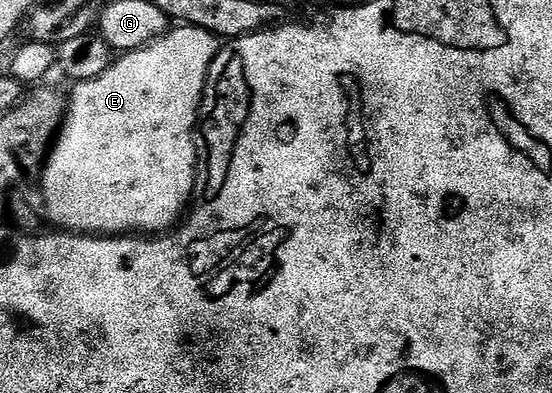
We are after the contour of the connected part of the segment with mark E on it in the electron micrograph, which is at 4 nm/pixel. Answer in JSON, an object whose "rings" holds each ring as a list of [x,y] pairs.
{"rings":[[[176,25],[169,30],[167,35],[162,36],[161,39],[155,39],[148,47],[121,54],[112,66],[106,69],[106,73],[102,73],[102,77],[89,83],[77,83],[71,88],[73,90],[72,99],[70,95],[66,103],[66,122],[60,134],[57,135],[51,151],[48,152],[48,161],[42,172],[44,207],[48,210],[49,221],[56,226],[53,228],[63,229],[68,233],[99,235],[101,237],[136,237],[141,233],[152,237],[177,226],[178,220],[185,214],[198,187],[196,143],[192,140],[192,134],[195,131],[197,134],[198,131],[198,116],[202,111],[204,82],[208,80],[208,67],[216,60],[216,54],[220,51],[221,46],[221,40],[217,36],[211,35],[206,29]]]}

